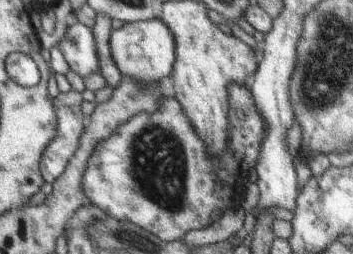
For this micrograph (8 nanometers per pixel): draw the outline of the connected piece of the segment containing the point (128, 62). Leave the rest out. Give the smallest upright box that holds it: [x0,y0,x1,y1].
[111,16,177,85]

